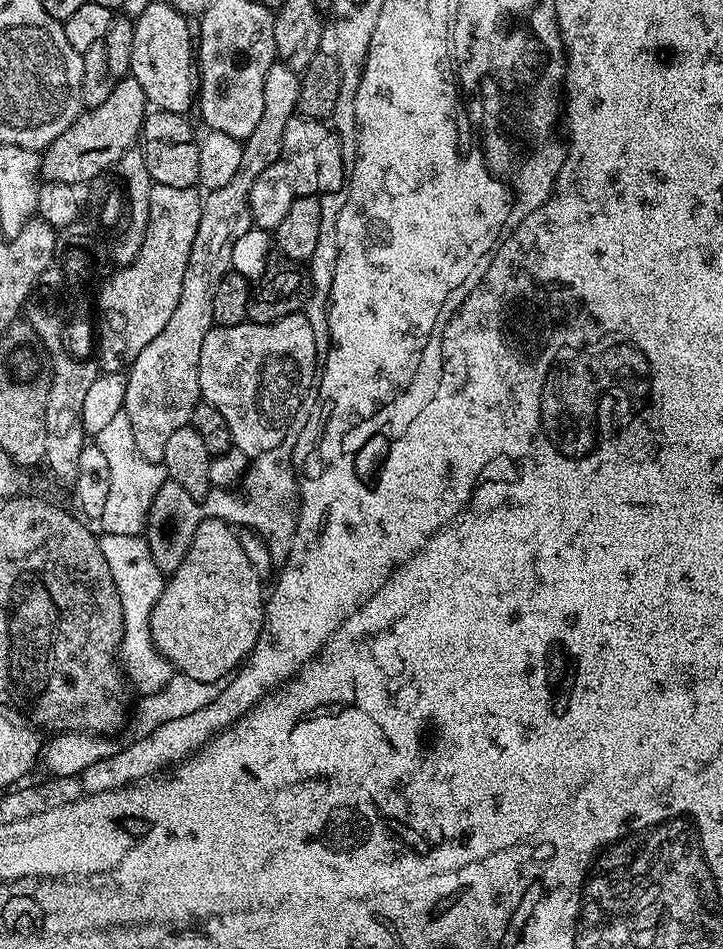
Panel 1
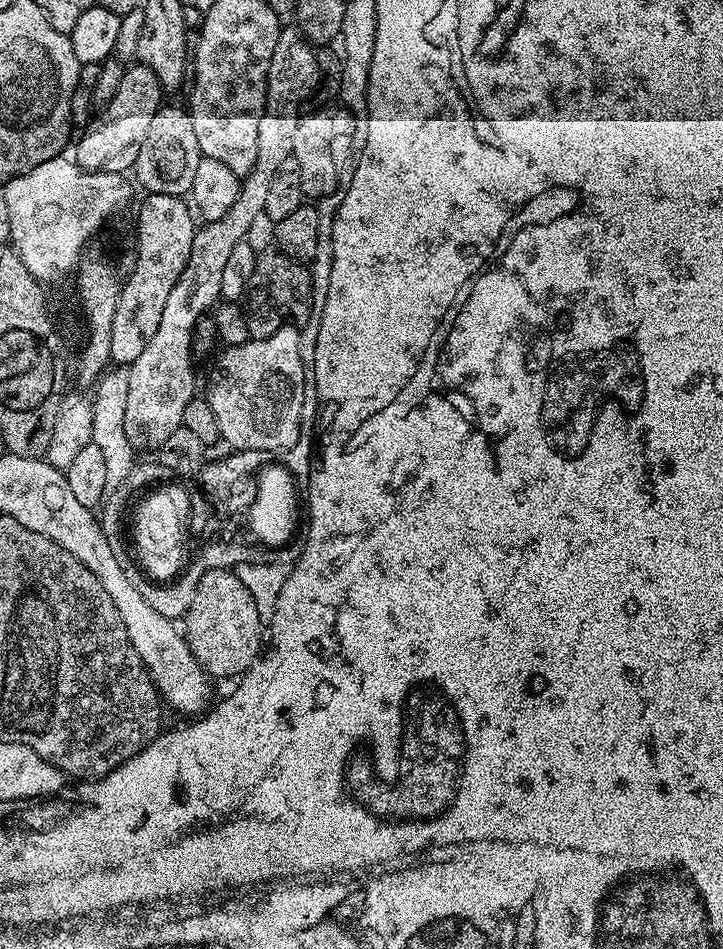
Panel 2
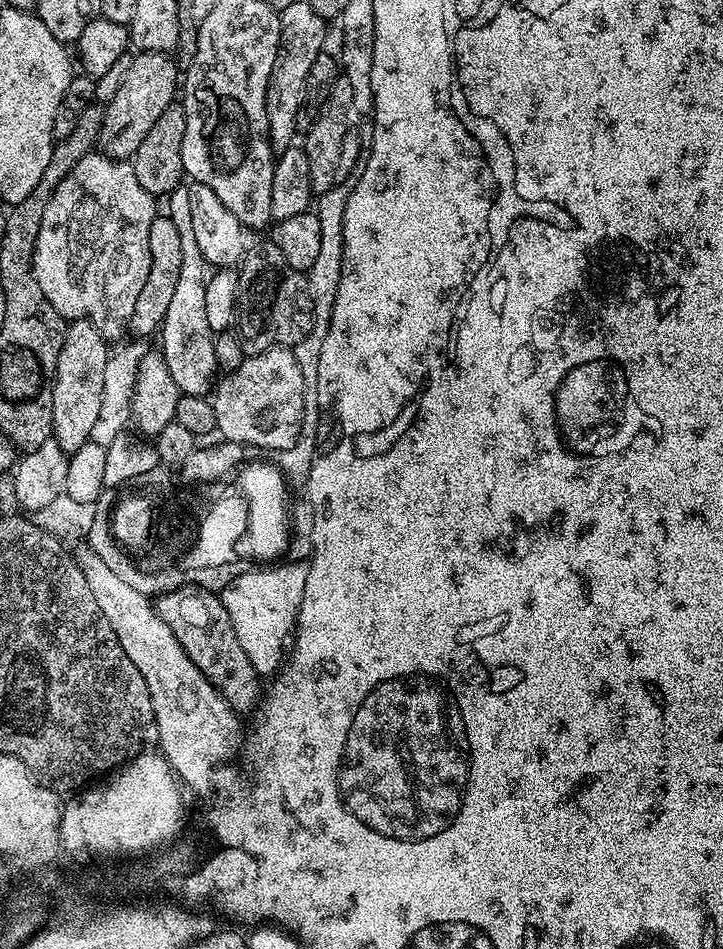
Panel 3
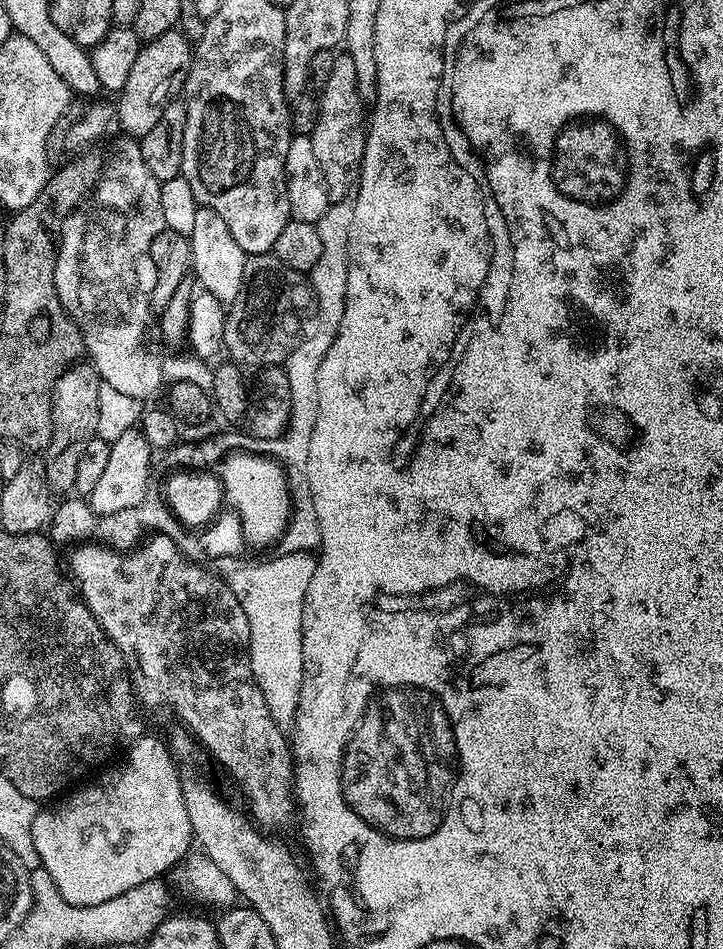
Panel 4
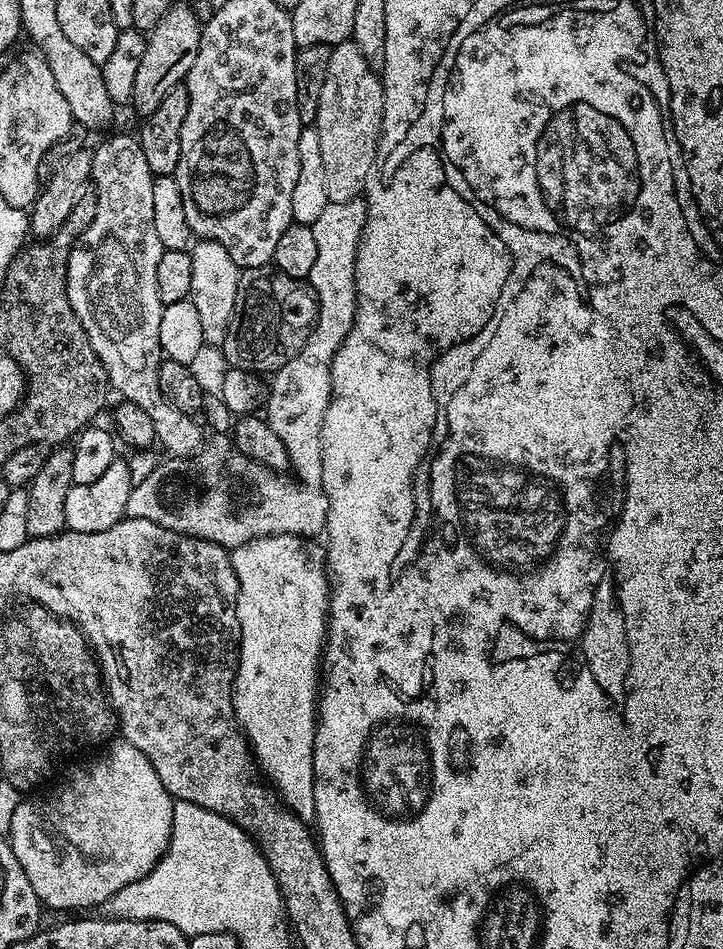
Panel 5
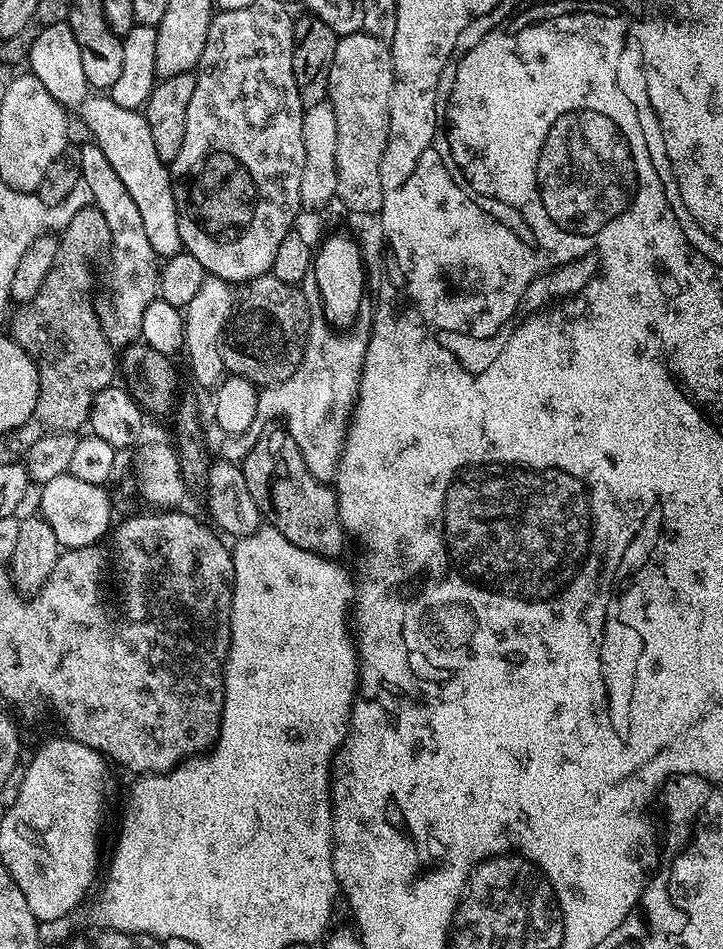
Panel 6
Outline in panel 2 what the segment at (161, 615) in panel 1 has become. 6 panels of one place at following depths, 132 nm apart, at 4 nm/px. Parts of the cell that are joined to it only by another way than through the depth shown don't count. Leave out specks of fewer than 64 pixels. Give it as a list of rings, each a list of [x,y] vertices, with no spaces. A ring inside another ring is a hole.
[[[222,568],[205,573],[197,584],[195,600],[189,606],[182,628],[194,658],[209,677],[239,678],[256,663],[262,652],[260,616],[262,609],[235,571]]]

